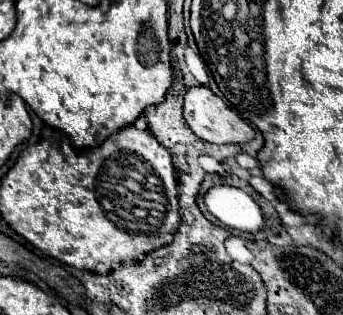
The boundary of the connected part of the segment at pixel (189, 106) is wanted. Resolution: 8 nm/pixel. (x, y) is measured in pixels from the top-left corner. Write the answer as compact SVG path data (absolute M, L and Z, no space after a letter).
M198 85L186 91L184 97L184 121L186 125L208 143L246 143L254 137L252 125L244 123L240 115L236 115L220 97L216 97L208 87Z

